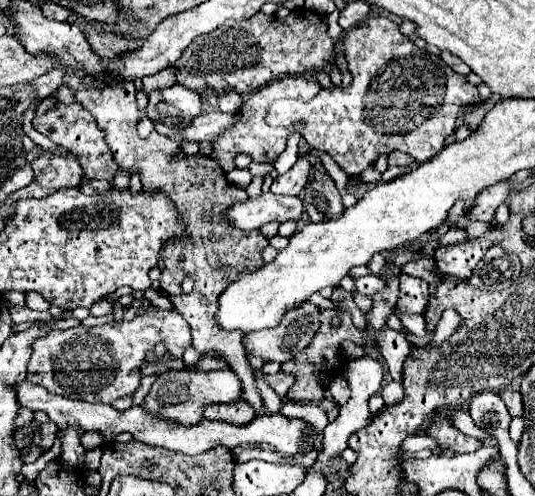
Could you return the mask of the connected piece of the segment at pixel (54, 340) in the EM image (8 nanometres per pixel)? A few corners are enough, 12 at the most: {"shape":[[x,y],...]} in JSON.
{"shape":[[177,310],[33,344],[27,380],[111,404],[139,388],[145,356],[191,346]]}

